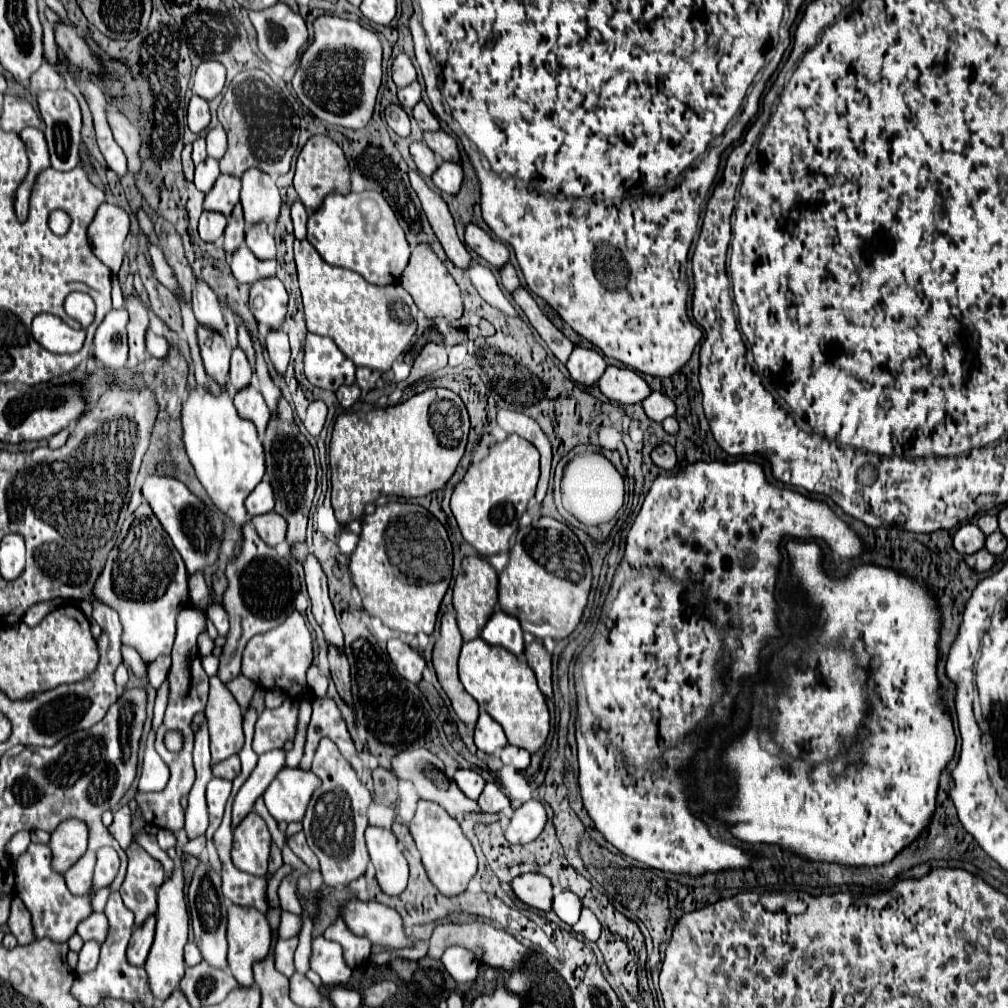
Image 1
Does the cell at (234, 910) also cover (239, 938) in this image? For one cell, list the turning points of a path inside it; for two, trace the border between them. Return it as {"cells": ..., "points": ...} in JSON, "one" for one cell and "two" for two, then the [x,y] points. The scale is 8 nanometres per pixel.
{"cells":"one","points":[[235,924]]}

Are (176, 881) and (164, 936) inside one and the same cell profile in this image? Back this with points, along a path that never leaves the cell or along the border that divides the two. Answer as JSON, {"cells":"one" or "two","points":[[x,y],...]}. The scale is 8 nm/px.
{"cells":"one","points":[[162,933]]}

